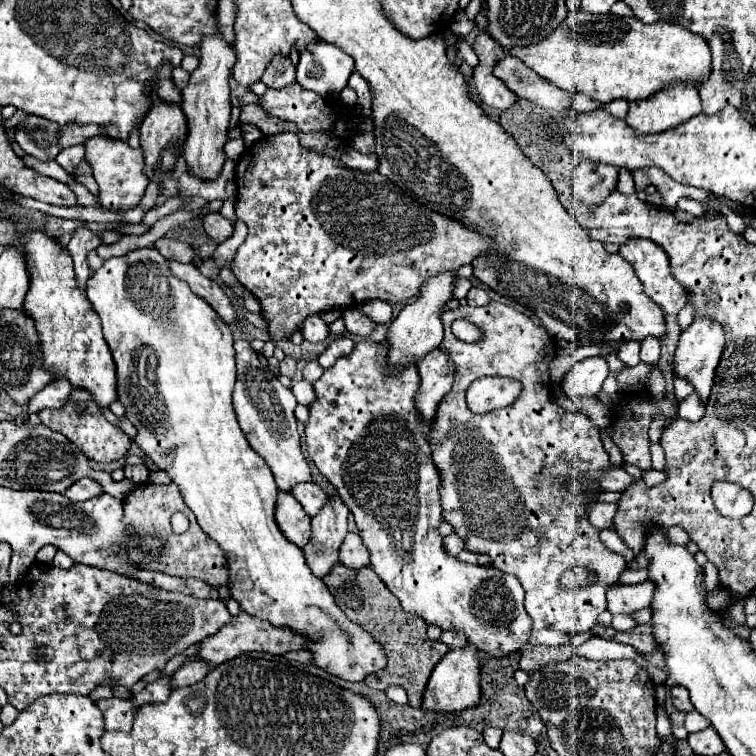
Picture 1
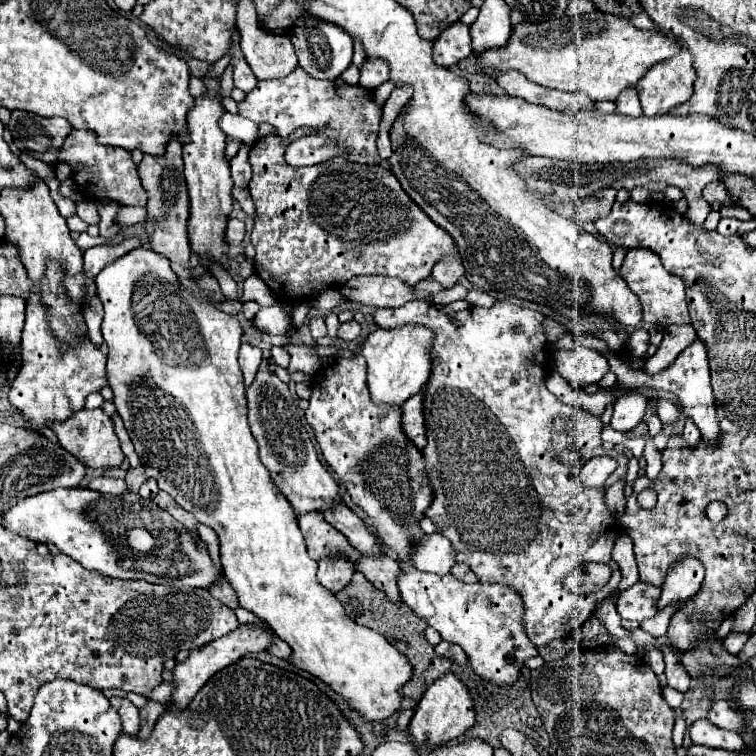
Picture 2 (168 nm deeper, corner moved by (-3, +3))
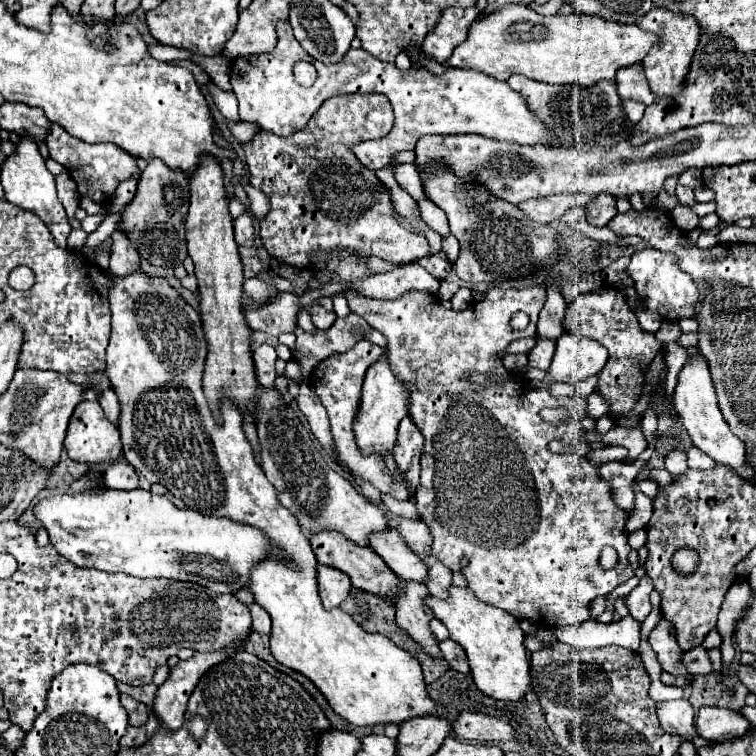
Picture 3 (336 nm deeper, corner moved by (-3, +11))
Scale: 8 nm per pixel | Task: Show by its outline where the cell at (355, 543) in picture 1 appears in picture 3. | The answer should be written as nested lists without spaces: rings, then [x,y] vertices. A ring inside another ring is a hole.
[[[402,582],[404,594],[396,602],[396,624],[414,640],[418,646],[430,654],[436,660],[444,660],[438,640],[430,630],[430,620],[434,618],[434,612],[424,604],[424,600],[430,596],[428,588],[418,582]]]

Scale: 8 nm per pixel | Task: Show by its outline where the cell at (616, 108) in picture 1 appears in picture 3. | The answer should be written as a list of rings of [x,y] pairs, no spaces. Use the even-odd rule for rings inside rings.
[[[634,64],[630,68],[620,68],[616,72],[616,84],[618,84],[618,94],[622,96],[622,100],[644,102],[646,106],[656,100],[654,92],[650,90],[650,86],[646,82],[642,64]]]

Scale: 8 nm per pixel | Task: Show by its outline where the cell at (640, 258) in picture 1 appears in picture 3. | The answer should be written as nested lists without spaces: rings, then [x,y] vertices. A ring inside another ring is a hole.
[[[654,248],[636,250],[632,254],[632,262],[628,264],[628,268],[624,272],[634,282],[636,292],[640,294],[646,308],[656,310],[664,320],[678,322],[682,318],[692,318],[694,316],[694,308],[696,308],[696,302],[698,302],[700,294],[698,294],[698,288],[696,288],[694,280],[678,268],[676,254],[654,250]]]

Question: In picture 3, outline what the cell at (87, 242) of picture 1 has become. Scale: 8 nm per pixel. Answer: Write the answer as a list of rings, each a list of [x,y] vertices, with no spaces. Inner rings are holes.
[[[62,172],[56,176],[56,186],[58,186],[58,198],[68,214],[68,218],[74,218],[74,212],[78,208],[78,192],[76,192],[76,184],[72,182],[70,174],[68,172]]]

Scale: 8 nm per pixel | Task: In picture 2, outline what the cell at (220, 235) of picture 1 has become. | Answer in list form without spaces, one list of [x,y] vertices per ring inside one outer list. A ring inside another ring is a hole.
[[[228,218],[228,222],[226,222],[226,244],[228,246],[240,246],[244,240],[244,234],[246,234],[244,222],[236,220],[236,218]]]

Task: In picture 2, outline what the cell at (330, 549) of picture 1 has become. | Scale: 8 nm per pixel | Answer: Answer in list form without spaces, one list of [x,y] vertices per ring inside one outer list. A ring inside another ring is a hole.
[[[326,556],[318,560],[318,582],[334,594],[350,582],[352,574],[354,566],[350,566],[350,560],[344,556]]]

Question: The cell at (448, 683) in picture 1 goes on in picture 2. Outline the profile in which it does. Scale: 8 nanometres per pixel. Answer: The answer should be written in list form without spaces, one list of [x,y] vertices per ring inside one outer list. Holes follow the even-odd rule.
[[[446,672],[426,690],[426,694],[416,706],[416,712],[408,728],[410,728],[410,736],[414,738],[414,746],[424,744],[428,748],[434,748],[440,742],[448,742],[452,738],[462,736],[474,724],[474,718],[476,718],[476,710],[474,710],[474,700],[470,696],[470,690],[454,672]]]

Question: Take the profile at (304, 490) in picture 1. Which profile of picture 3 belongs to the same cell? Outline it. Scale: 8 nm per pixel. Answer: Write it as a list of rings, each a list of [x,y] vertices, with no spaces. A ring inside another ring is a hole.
[[[396,528],[390,532],[378,532],[378,536],[370,538],[370,548],[390,566],[390,570],[402,580],[414,580],[414,582],[428,582],[426,564],[406,546],[404,538]]]

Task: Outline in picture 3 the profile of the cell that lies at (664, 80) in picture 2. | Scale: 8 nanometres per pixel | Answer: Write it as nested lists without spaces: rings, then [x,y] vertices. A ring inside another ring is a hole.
[[[652,8],[646,16],[642,16],[642,20],[638,20],[638,26],[642,30],[658,36],[658,42],[650,48],[650,52],[646,54],[646,60],[642,62],[650,90],[656,96],[678,94],[682,90],[684,78],[690,70],[690,60],[694,56],[694,50],[696,50],[698,38],[700,38],[700,26],[696,22],[696,18],[688,16],[688,14],[673,13],[666,8]]]

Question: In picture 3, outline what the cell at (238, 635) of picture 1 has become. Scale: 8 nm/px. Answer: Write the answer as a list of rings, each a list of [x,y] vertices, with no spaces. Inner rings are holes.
[[[194,652],[190,660],[180,660],[174,668],[170,668],[168,680],[158,688],[156,698],[150,706],[162,728],[174,732],[182,726],[188,698],[200,676],[228,656],[230,652]]]

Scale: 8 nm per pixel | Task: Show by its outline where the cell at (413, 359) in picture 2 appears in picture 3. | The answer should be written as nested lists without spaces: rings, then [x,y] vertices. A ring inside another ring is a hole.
[[[384,358],[372,364],[366,372],[358,412],[354,418],[354,438],[364,456],[392,454],[394,444],[396,444],[396,428],[400,420],[408,414],[406,404],[408,404],[408,388],[406,384],[400,384],[400,380],[394,376],[394,372],[388,366],[388,360]]]

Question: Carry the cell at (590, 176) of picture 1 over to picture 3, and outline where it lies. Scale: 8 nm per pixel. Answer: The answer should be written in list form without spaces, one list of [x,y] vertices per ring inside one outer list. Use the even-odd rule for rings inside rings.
[[[606,192],[598,194],[586,206],[586,214],[588,214],[588,224],[592,224],[592,226],[608,226],[608,222],[618,214],[614,196],[610,196]]]

